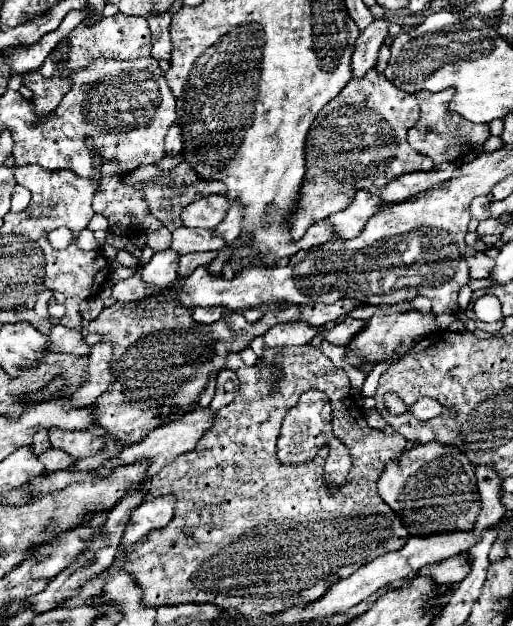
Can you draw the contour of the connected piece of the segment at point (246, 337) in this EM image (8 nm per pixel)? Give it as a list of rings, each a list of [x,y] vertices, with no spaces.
[[[343,298],[343,300],[339,300],[337,304],[331,304],[331,306],[327,306],[327,304],[319,304],[319,306],[285,306],[283,310],[269,310],[269,312],[265,312],[263,314],[263,318],[261,320],[257,320],[257,322],[247,322],[245,318],[243,318],[243,314],[239,314],[239,312],[231,312],[229,314],[229,320],[219,320],[219,322],[215,322],[215,324],[209,324],[209,326],[203,326],[203,324],[197,324],[193,318],[191,318],[191,310],[183,310],[183,306],[163,306],[163,314],[159,314],[157,318],[145,318],[143,322],[135,322],[135,318],[131,318],[131,304],[119,304],[119,302],[115,302],[113,306],[107,306],[107,308],[103,308],[103,312],[95,318],[95,320],[91,320],[89,322],[89,328],[87,328],[87,332],[95,332],[95,334],[101,334],[101,342],[109,342],[109,344],[113,344],[113,360],[111,360],[111,376],[115,378],[113,380],[113,386],[111,386],[111,390],[107,392],[107,394],[101,394],[99,398],[97,398],[97,402],[95,402],[95,414],[93,414],[93,420],[95,420],[95,424],[99,426],[99,428],[103,428],[113,440],[117,440],[119,444],[123,444],[123,446],[131,446],[131,444],[137,444],[137,442],[143,442],[145,438],[147,438],[147,434],[151,432],[151,430],[155,430],[155,428],[159,428],[159,426],[163,426],[163,424],[169,424],[169,422],[173,422],[173,420],[179,420],[183,414],[187,414],[187,412],[191,412],[191,410],[195,410],[195,406],[197,406],[197,400],[199,400],[199,394],[207,388],[207,384],[209,384],[209,376],[211,376],[211,372],[215,370],[215,368],[225,368],[225,362],[227,362],[227,358],[231,356],[231,354],[237,354],[237,352],[241,352],[241,350],[245,350],[257,336],[261,336],[261,334],[265,334],[271,326],[275,326],[275,324],[293,324],[293,322],[305,322],[305,324],[309,324],[309,326],[315,326],[315,328],[319,328],[319,326],[325,326],[325,324],[329,324],[329,322],[335,322],[339,316],[343,316],[343,314],[347,314],[347,312],[351,312],[353,308],[357,308],[357,306],[361,306],[363,302],[355,302],[355,300],[351,300],[351,298]]]

